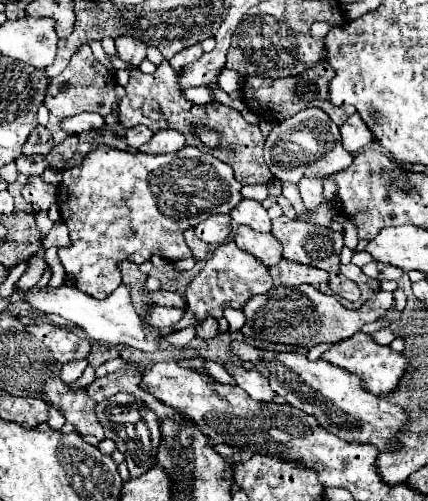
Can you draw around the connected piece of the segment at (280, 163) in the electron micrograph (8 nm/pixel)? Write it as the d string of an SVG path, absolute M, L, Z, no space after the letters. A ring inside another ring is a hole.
M307 107L281 123L273 123L273 131L269 133L269 137L265 141L263 155L265 155L265 163L267 163L269 171L273 173L273 177L277 177L281 181L289 181L289 183L299 183L299 179L303 179L303 177L335 175L337 171L347 169L353 161L353 157L343 151L339 127L329 119L329 115L325 111L321 111L317 107ZM313 129L327 133L329 141L317 139L313 135Z

